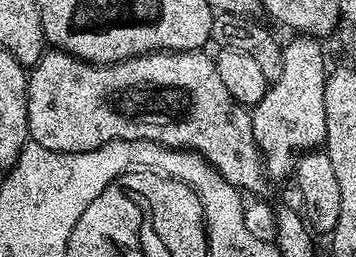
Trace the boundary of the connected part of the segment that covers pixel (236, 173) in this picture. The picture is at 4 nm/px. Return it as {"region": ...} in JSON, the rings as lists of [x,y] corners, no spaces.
{"region":[[[204,50],[195,52],[149,52],[147,56],[135,56],[117,64],[87,64],[85,60],[71,56],[68,52],[45,51],[41,60],[37,64],[31,65],[28,72],[28,135],[31,143],[41,144],[46,146],[46,150],[54,150],[55,152],[89,152],[106,142],[114,142],[115,140],[149,140],[155,144],[164,144],[168,148],[196,152],[201,158],[208,161],[211,168],[218,170],[218,174],[222,174],[222,178],[226,178],[226,182],[230,182],[235,188],[239,188],[241,193],[263,193],[260,191],[267,184],[270,184],[270,180],[264,171],[264,156],[254,138],[251,111],[234,98],[230,98],[230,90],[226,90],[222,77],[218,74],[215,59],[211,55],[207,56],[206,53],[207,51]]]}

